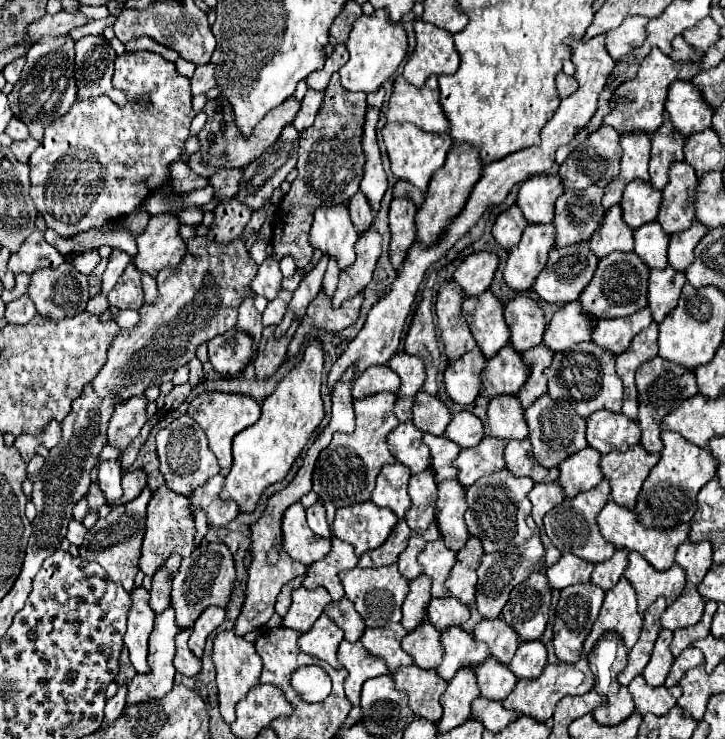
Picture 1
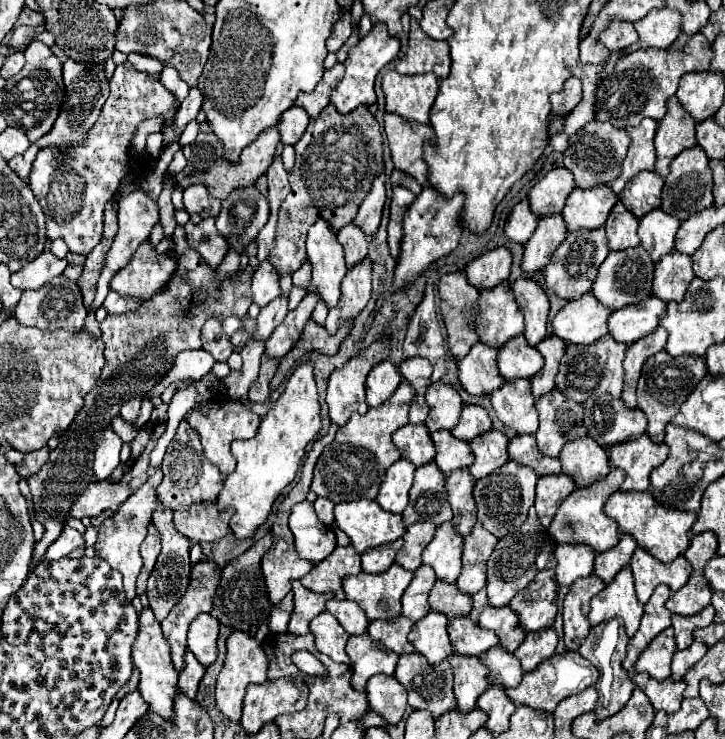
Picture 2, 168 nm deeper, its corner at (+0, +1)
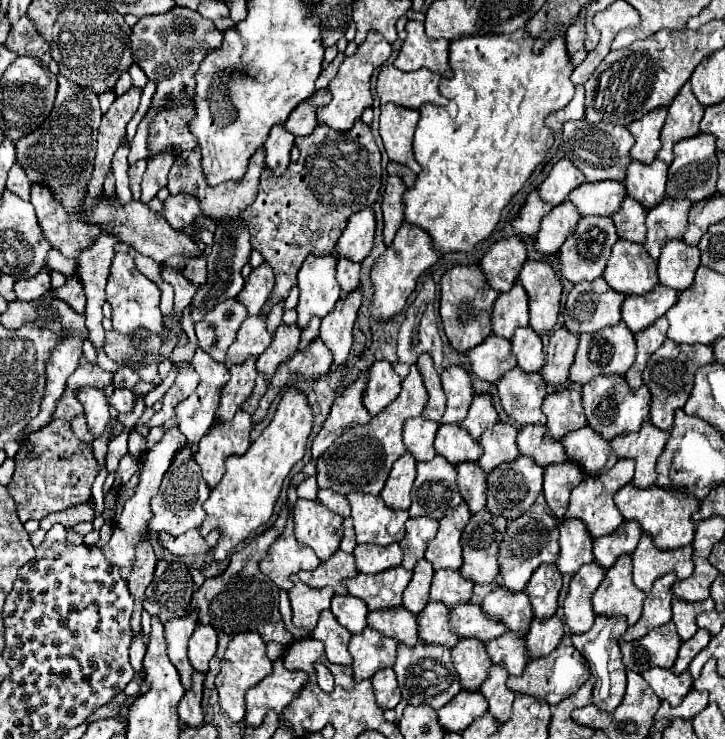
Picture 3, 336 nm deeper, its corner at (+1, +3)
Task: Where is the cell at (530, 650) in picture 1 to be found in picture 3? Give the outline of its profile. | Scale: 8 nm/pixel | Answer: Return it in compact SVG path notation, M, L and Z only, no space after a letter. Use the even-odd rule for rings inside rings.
M552 616L550 620L532 620L530 630L526 634L526 650L528 650L528 658L542 658L546 654L550 654L562 638L564 626L562 622Z

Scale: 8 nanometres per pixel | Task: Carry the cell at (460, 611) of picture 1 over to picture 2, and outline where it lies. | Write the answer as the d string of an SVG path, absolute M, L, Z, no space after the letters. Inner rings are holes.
M437 580L435 586L431 588L429 606L431 610L445 614L449 620L455 616L467 616L469 610L473 608L471 596L459 592L455 584L449 584L443 580Z

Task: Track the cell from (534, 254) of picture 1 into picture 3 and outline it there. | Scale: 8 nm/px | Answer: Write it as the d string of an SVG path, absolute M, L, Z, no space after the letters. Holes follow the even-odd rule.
M568 200L562 206L554 206L540 224L540 232L536 234L534 248L540 256L552 256L566 242L566 238L574 232L580 216L574 204Z

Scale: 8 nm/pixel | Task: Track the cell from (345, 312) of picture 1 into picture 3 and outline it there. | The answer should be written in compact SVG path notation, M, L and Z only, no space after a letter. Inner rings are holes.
M316 338L308 344L308 348L298 350L290 360L288 368L292 374L304 374L308 378L318 378L326 374L332 366L332 352L326 350L326 344Z

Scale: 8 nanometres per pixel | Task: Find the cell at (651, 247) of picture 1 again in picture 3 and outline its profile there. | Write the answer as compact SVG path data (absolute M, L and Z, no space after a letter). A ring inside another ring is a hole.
M664 198L660 204L648 210L646 216L648 236L644 248L646 252L650 252L654 260L658 260L662 246L666 242L684 236L688 228L688 210L690 210L690 202L674 200L674 198Z

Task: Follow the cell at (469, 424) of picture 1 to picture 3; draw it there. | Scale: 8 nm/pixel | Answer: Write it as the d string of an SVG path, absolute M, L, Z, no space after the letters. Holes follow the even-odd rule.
M480 394L480 396L474 396L472 404L470 404L470 410L468 410L468 416L462 420L462 428L474 438L478 440L480 434L488 428L492 428L494 424L498 422L498 414L490 402L490 396L486 394Z

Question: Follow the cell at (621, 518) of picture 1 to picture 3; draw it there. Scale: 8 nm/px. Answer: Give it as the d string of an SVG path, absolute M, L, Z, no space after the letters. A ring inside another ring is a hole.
M626 484L614 494L614 504L618 506L624 520L636 520L642 532L652 536L652 542L658 550L676 550L676 548L688 546L694 540L692 514L698 510L698 500L692 496L666 492L664 488L658 488L658 486L640 490L640 488L634 488L632 484Z

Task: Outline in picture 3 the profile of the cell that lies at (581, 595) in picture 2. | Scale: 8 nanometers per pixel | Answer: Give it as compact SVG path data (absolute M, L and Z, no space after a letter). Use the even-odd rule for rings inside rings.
M592 562L592 564L586 564L586 568L580 568L572 576L568 594L562 604L564 618L572 634L584 634L592 628L592 622L594 622L592 594L600 586L604 574L606 570L600 568L596 562Z

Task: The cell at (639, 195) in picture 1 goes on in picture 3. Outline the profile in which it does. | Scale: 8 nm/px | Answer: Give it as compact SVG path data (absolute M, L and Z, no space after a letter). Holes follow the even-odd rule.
M654 160L652 164L632 162L624 180L628 196L638 200L644 208L654 208L666 196L666 174L668 166L660 160Z

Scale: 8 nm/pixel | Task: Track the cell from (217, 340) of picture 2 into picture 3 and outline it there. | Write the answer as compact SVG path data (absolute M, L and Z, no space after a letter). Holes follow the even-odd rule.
M224 300L212 308L200 322L196 322L196 336L200 348L214 356L220 364L226 362L226 352L232 346L240 324L248 318L246 308L238 300Z

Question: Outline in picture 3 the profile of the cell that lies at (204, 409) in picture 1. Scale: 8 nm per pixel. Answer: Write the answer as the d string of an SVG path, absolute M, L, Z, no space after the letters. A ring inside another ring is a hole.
M238 410L232 420L214 422L212 428L202 436L194 460L200 464L202 476L210 484L210 488L214 488L222 480L226 472L226 458L232 454L244 454L250 448L250 432L250 414Z

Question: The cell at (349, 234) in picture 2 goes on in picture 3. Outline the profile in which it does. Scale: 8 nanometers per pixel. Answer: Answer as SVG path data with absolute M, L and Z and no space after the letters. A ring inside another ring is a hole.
M338 260L338 264L336 264L336 280L342 286L342 296L346 296L354 288L358 288L358 282L360 282L360 262Z

